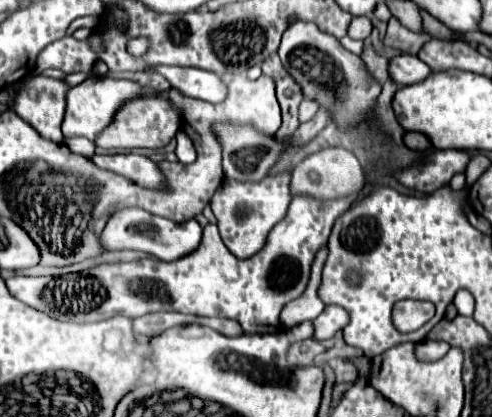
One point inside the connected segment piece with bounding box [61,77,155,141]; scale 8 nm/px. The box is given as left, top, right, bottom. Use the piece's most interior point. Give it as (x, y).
(91, 106)

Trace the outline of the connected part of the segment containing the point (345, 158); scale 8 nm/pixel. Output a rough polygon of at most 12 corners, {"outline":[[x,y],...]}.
{"outline":[[341,147],[293,169],[293,195],[349,195],[363,185],[361,163]]}

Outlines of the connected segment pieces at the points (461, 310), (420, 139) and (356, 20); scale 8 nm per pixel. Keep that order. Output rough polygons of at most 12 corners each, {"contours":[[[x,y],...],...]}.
{"contours":[[[461,289],[455,295],[453,305],[459,315],[473,316],[474,297]],[[405,133],[403,141],[409,149],[427,151],[431,141],[421,133]],[[353,17],[351,39],[367,39],[371,33],[369,17]]]}

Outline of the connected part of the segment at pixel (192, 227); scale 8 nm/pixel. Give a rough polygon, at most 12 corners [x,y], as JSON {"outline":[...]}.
{"outline":[[117,211],[101,233],[107,251],[139,249],[177,261],[201,245],[195,219],[173,223]]}

